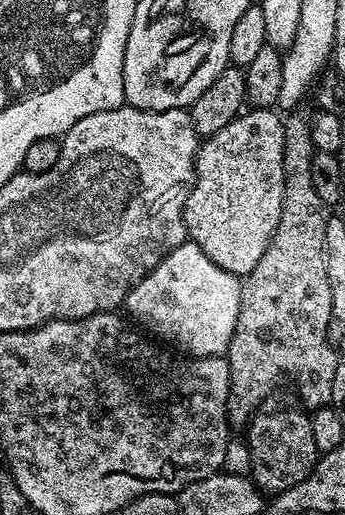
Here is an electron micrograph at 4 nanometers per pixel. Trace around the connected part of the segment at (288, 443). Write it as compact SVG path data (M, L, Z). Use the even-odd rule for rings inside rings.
M296 408L257 413L249 425L247 444L251 455L251 480L262 494L276 495L303 483L317 466L319 452L312 430L312 416L304 408Z

